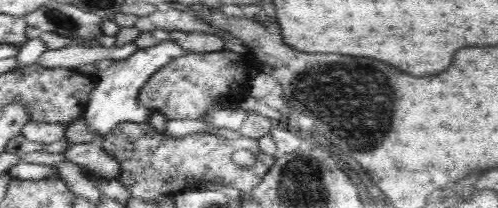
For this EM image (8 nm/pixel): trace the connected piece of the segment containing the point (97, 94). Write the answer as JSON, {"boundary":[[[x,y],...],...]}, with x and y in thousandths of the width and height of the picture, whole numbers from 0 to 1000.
{"boundary":[[[347,192],[277,236],[263,279],[239,308],[199,298],[199,341],[191,361],[191,438],[179,452],[175,495],[167,510],[165,553],[179,572],[187,620],[219,639],[241,587],[283,587],[295,577],[301,534],[279,486],[281,438],[331,303],[369,260],[365,226]]]}

